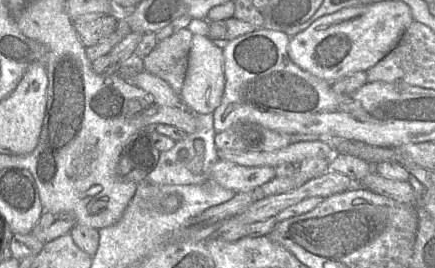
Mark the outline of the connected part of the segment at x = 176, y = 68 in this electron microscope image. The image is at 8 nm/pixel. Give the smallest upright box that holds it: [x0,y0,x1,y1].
[144,27,192,95]

